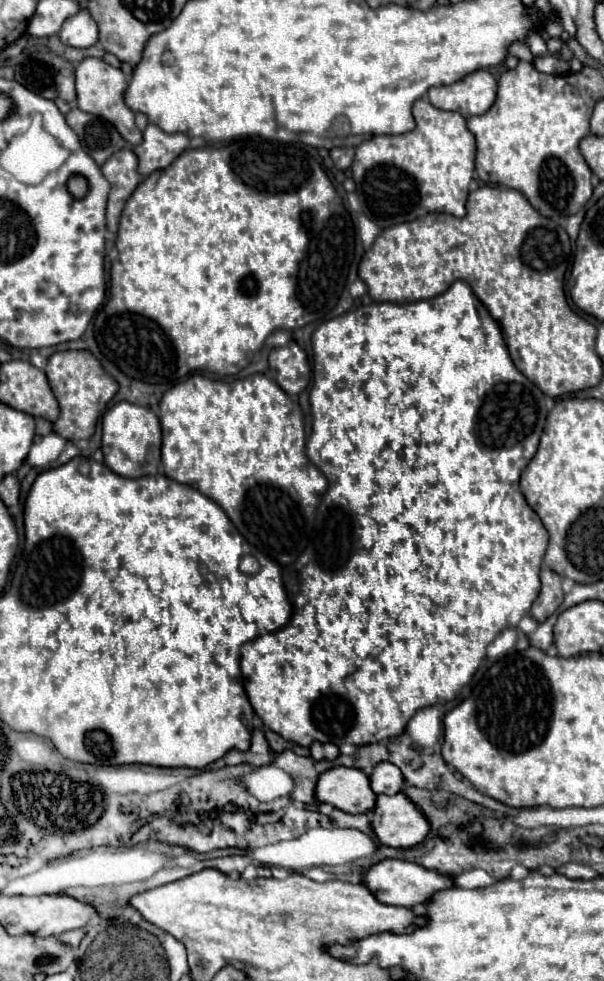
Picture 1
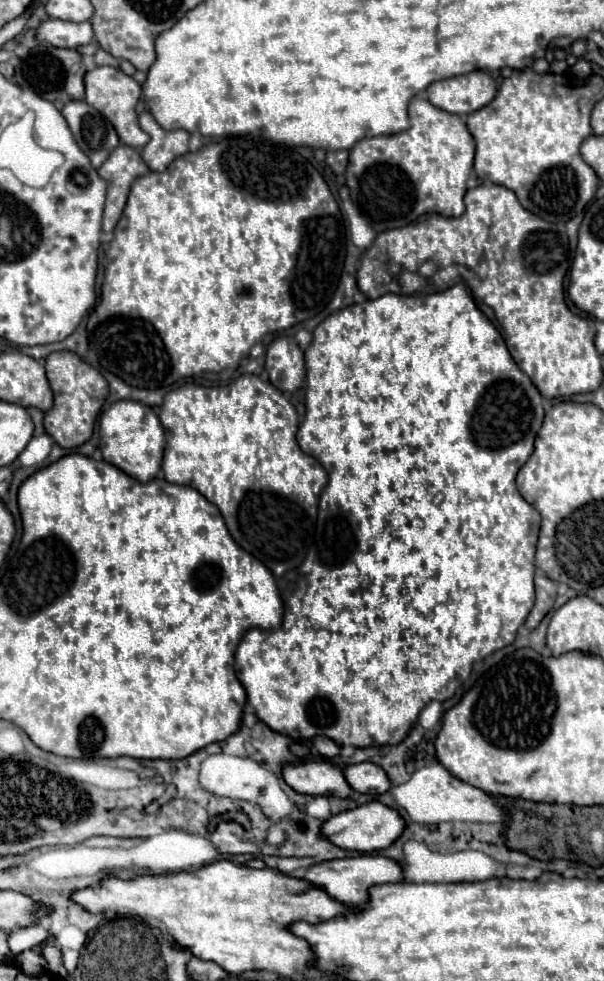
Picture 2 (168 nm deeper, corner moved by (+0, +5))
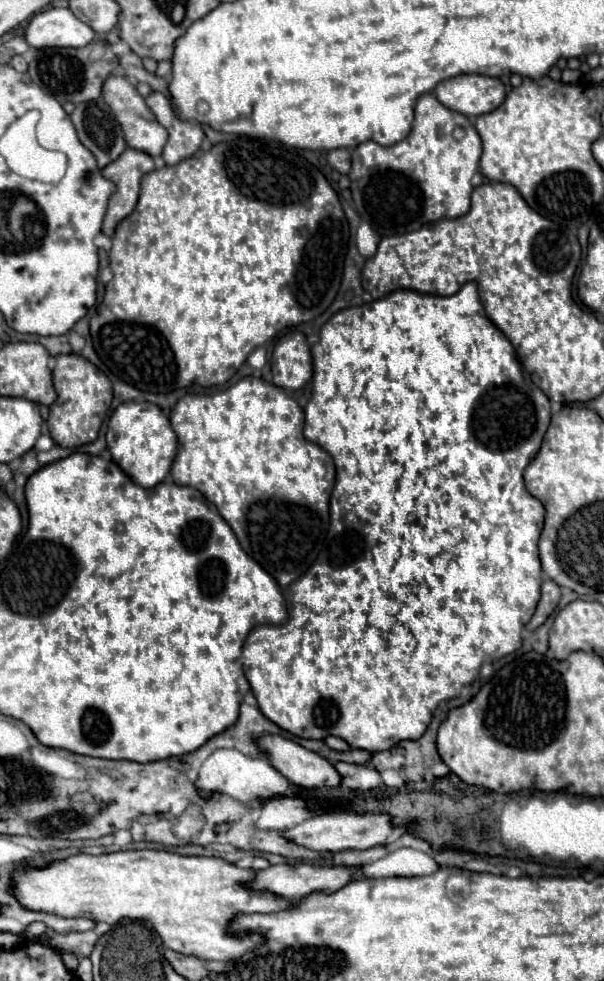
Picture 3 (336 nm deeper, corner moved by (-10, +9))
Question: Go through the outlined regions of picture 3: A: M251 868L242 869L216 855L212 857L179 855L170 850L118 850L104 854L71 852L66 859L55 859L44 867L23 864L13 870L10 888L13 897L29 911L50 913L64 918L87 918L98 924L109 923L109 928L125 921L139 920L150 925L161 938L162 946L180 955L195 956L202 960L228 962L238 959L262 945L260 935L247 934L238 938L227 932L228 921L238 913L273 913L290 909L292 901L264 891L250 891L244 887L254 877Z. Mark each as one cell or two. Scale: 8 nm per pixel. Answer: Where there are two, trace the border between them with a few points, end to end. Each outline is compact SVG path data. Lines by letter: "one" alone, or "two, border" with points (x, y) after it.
A: one

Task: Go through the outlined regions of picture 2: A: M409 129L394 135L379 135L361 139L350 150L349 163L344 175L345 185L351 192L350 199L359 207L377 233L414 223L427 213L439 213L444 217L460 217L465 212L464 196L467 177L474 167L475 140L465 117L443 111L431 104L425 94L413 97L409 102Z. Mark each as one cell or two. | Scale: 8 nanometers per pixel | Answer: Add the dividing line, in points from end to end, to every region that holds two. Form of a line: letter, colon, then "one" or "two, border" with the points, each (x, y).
A: one

